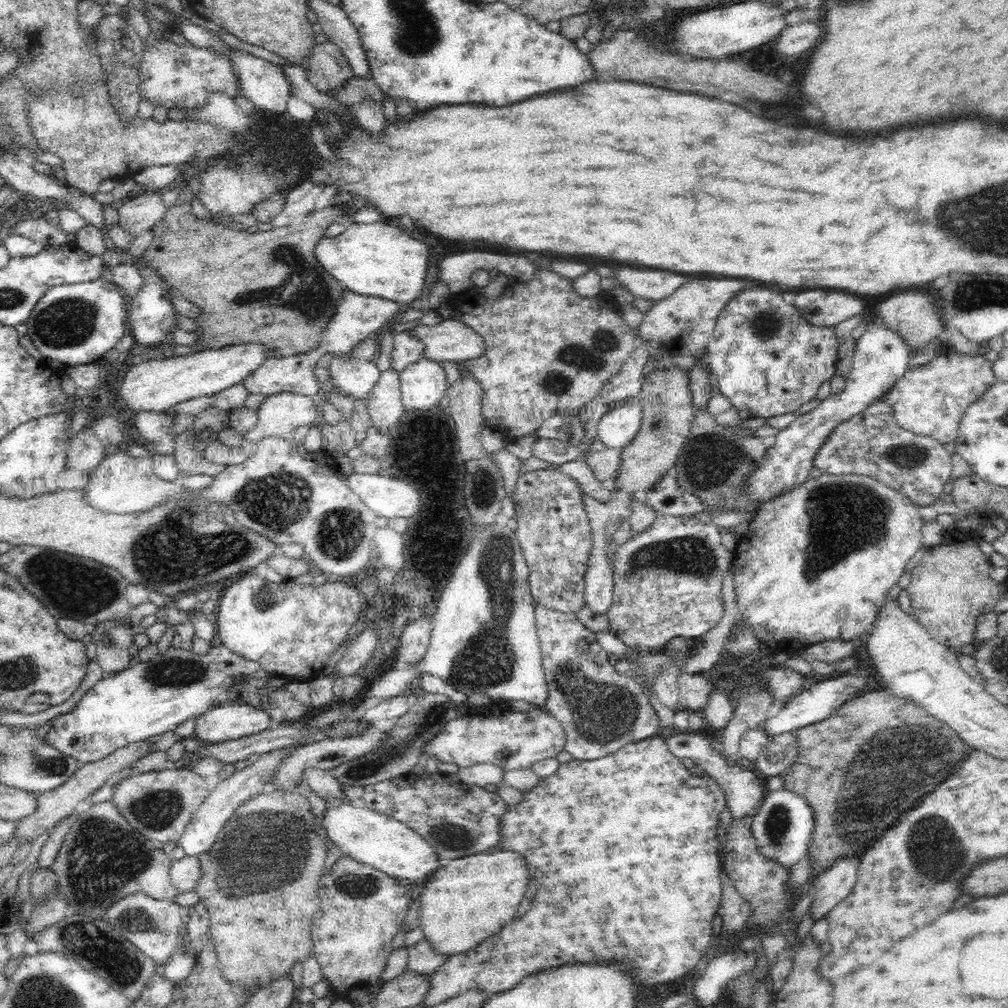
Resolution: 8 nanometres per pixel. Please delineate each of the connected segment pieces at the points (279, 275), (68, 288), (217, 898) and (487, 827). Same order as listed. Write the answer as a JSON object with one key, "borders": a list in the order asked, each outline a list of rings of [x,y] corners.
{"borders":[[[[182,185],[178,188],[179,198],[166,212],[164,219],[158,222],[152,228],[153,241],[150,243],[149,247],[143,252],[141,256],[141,261],[145,262],[147,266],[153,268],[159,276],[161,276],[166,282],[169,282],[169,286],[179,294],[183,299],[188,302],[195,304],[198,308],[201,308],[202,317],[196,317],[195,320],[198,322],[198,329],[195,331],[197,334],[197,340],[194,344],[190,344],[190,348],[195,350],[195,352],[204,352],[208,350],[218,350],[218,348],[224,348],[224,346],[238,346],[238,344],[263,344],[269,352],[269,358],[284,358],[286,356],[294,356],[294,354],[306,354],[314,348],[320,346],[322,342],[322,334],[328,326],[328,322],[332,320],[336,308],[338,308],[338,302],[342,300],[342,285],[333,277],[327,274],[319,262],[315,258],[315,248],[317,242],[324,237],[325,229],[333,222],[338,222],[338,224],[348,224],[354,222],[354,216],[346,216],[344,210],[338,210],[334,206],[330,208],[324,208],[319,212],[314,212],[314,214],[308,214],[298,225],[294,227],[272,227],[268,228],[267,231],[257,231],[250,233],[243,230],[233,230],[229,227],[225,227],[220,223],[211,223],[206,220],[201,220],[192,214],[190,202],[192,200],[192,190],[184,188]]],[[[107,279],[82,284],[62,284],[49,288],[38,300],[26,319],[26,336],[32,340],[44,361],[61,362],[61,369],[69,365],[90,364],[124,336],[128,329],[128,299]]],[[[292,790],[275,791],[271,794],[263,793],[249,798],[242,806],[239,806],[234,814],[226,821],[215,843],[208,852],[199,854],[199,866],[201,866],[202,876],[196,885],[195,891],[200,896],[200,903],[206,907],[210,915],[210,926],[208,934],[213,942],[213,947],[218,957],[218,970],[223,974],[223,978],[232,984],[239,984],[254,990],[259,987],[266,987],[266,984],[290,974],[294,964],[304,963],[311,952],[313,952],[313,942],[311,940],[312,920],[320,907],[318,895],[319,878],[324,870],[326,862],[326,852],[329,840],[321,828],[321,819],[312,813],[308,799],[296,794]]],[[[426,774],[428,775],[426,780],[421,778],[406,780],[403,775],[365,786],[364,793],[361,796],[364,800],[364,807],[391,816],[398,822],[408,824],[414,832],[418,832],[428,844],[435,848],[441,862],[478,854],[478,852],[496,847],[499,841],[501,820],[509,807],[501,799],[501,796],[498,796],[496,792],[486,791],[482,786],[462,784],[455,775]]]]}

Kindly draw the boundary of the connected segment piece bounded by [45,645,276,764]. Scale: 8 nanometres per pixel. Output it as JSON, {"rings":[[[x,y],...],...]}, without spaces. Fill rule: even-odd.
{"rings":[[[182,645],[177,649],[170,646],[165,654],[158,653],[148,662],[134,661],[120,672],[104,675],[70,712],[49,720],[45,740],[82,764],[102,760],[127,744],[174,731],[184,720],[198,717],[223,701],[220,698],[238,684],[250,683],[257,689],[265,687],[274,692],[276,687],[265,686],[266,678],[234,679],[242,674],[256,674],[259,668],[258,663],[244,659],[224,645],[210,646],[207,655],[182,649]]]}

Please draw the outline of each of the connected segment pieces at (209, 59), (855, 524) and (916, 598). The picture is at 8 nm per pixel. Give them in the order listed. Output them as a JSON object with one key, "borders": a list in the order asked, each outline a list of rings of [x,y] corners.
{"borders":[[[[168,26],[164,31],[165,41],[162,43],[156,35],[150,32],[147,38],[148,46],[143,46],[142,62],[140,62],[140,90],[144,96],[150,98],[151,104],[155,107],[156,104],[161,104],[164,108],[176,107],[179,109],[180,114],[185,114],[186,120],[197,119],[196,114],[199,112],[198,108],[205,105],[206,98],[214,91],[222,91],[226,95],[230,95],[230,99],[234,96],[240,96],[240,85],[236,75],[232,73],[231,62],[229,61],[229,52],[234,48],[226,48],[224,52],[217,52],[211,48],[203,48],[203,46],[194,46],[187,42],[185,45],[176,45],[166,37],[167,31],[173,27]]],[[[822,473],[819,478],[809,479],[807,482],[796,486],[792,491],[786,492],[768,502],[761,503],[756,514],[751,518],[745,536],[739,538],[731,570],[734,573],[733,586],[736,591],[736,605],[740,609],[740,616],[754,629],[756,637],[764,647],[774,653],[790,652],[806,648],[808,644],[819,643],[826,640],[850,640],[859,638],[864,632],[869,632],[875,621],[878,609],[886,601],[886,594],[905,572],[905,566],[918,550],[922,547],[922,526],[925,522],[920,514],[921,508],[914,505],[910,498],[875,480],[863,475],[833,476]]],[[[957,525],[948,527],[944,530],[942,542],[936,546],[928,547],[928,552],[911,570],[911,582],[907,587],[913,610],[912,617],[926,627],[930,637],[957,653],[960,653],[962,646],[977,643],[974,637],[976,618],[984,612],[994,611],[994,606],[1003,596],[1000,594],[1000,585],[990,577],[993,566],[988,561],[989,556],[983,554],[979,549],[982,539],[976,531],[962,532]]]]}

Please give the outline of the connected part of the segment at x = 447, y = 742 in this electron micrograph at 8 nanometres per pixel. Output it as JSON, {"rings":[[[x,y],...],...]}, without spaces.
{"rings":[[[531,707],[527,712],[502,710],[498,708],[494,714],[486,716],[463,716],[449,720],[440,732],[433,736],[421,748],[420,760],[425,761],[428,756],[436,758],[437,762],[451,762],[458,768],[466,768],[477,764],[494,764],[502,770],[520,770],[531,768],[538,760],[555,758],[558,752],[565,750],[566,729],[548,711],[538,707]]]}

